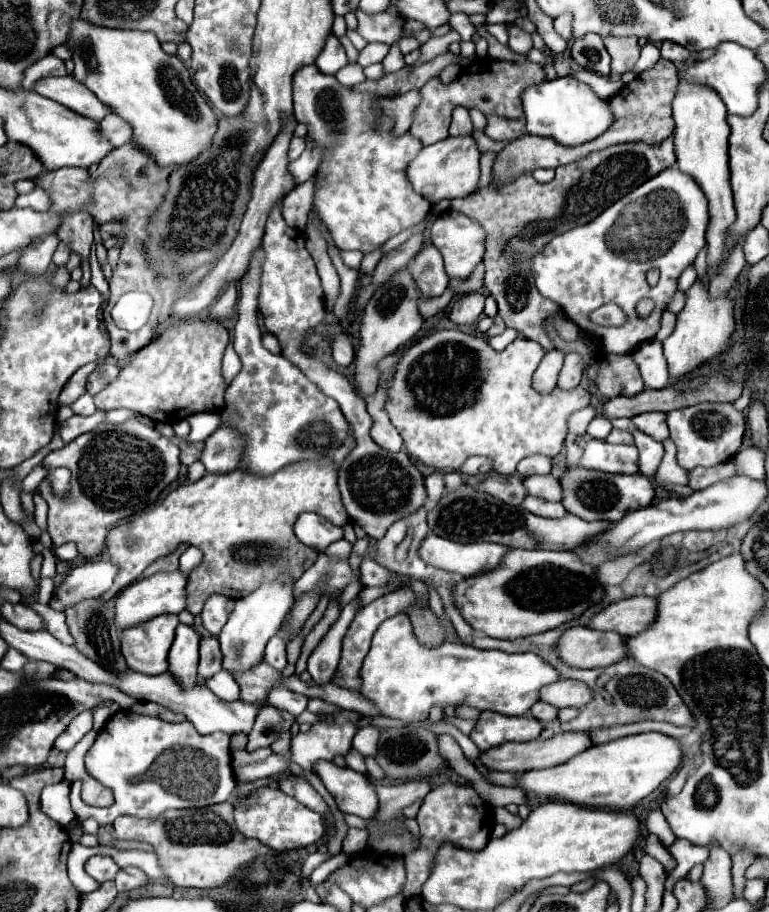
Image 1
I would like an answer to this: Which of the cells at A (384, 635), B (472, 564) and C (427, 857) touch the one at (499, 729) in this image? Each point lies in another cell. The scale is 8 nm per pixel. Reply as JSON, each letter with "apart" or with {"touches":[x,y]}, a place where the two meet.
{"A":{"touches":[503,713]},"B":"apart","C":"apart"}

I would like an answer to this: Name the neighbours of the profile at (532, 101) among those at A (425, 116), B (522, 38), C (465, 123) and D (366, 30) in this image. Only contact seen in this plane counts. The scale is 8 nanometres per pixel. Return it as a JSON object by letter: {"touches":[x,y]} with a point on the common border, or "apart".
{"A":{"touches":[521,100]},"B":"apart","C":"apart","D":"apart"}

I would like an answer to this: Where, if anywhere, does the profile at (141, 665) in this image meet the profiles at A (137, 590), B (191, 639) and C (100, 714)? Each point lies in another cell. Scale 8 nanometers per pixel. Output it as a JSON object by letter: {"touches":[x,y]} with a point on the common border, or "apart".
{"A":{"touches":[148,619]},"B":{"touches":[171,646]},"C":"apart"}

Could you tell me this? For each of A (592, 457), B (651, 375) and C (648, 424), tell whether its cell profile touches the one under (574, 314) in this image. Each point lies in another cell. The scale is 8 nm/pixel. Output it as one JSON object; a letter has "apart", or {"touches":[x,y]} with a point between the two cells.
{"A":"apart","B":{"touches":[643,342]},"C":"apart"}

